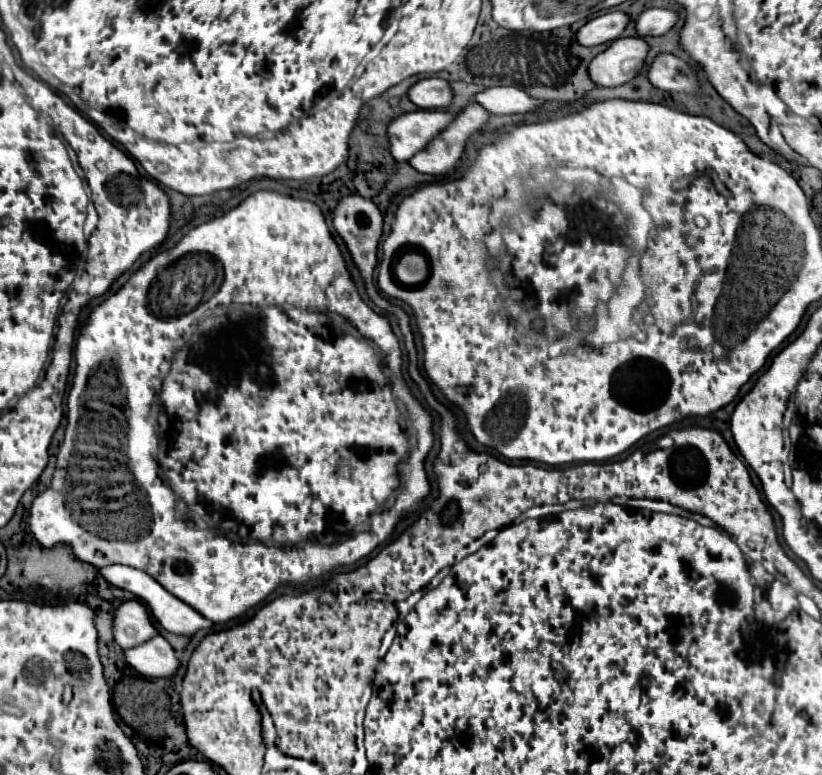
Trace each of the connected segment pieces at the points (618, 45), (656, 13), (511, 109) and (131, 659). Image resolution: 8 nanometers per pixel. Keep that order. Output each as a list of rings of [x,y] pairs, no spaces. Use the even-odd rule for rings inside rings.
[[[642,37],[616,39],[604,53],[592,59],[590,77],[600,87],[620,87],[630,83],[646,63],[650,45]]]
[[[648,9],[636,17],[636,29],[642,37],[650,35],[666,35],[676,23],[680,15],[672,9]]]
[[[490,87],[478,93],[474,101],[494,115],[530,113],[544,105],[542,99],[530,99],[530,95],[526,95],[526,91],[518,87]]]
[[[156,635],[148,643],[134,647],[130,651],[124,651],[124,653],[126,653],[126,661],[144,677],[172,679],[178,675],[180,659],[176,657],[176,651],[162,635]]]

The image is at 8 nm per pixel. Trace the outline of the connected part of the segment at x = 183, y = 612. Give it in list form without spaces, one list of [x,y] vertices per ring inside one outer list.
[[[112,565],[112,567],[102,567],[98,569],[106,581],[110,581],[112,585],[130,591],[134,597],[138,597],[142,603],[146,603],[146,607],[150,607],[150,613],[158,619],[158,623],[174,633],[174,635],[184,635],[184,637],[192,637],[194,633],[202,631],[202,629],[212,629],[212,621],[208,621],[204,615],[200,615],[196,609],[192,609],[190,605],[186,605],[184,601],[180,601],[178,597],[174,597],[172,593],[168,593],[162,585],[158,585],[148,573],[140,571],[140,569],[132,569],[126,565]]]

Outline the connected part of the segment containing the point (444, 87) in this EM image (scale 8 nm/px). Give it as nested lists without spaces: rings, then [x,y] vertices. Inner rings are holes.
[[[422,79],[408,91],[410,101],[414,101],[420,109],[440,109],[448,107],[454,99],[454,91],[450,81],[446,79]]]

